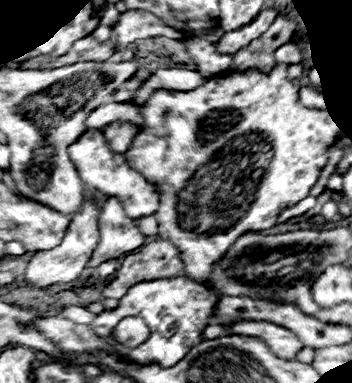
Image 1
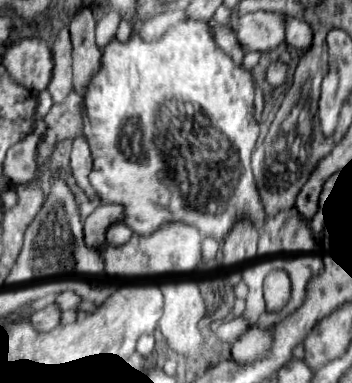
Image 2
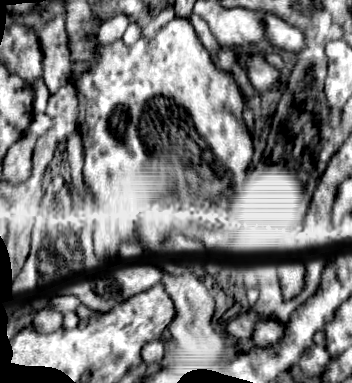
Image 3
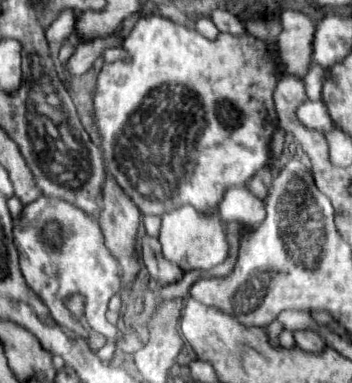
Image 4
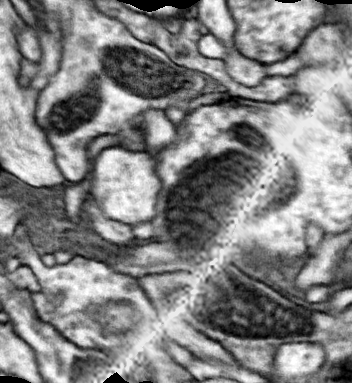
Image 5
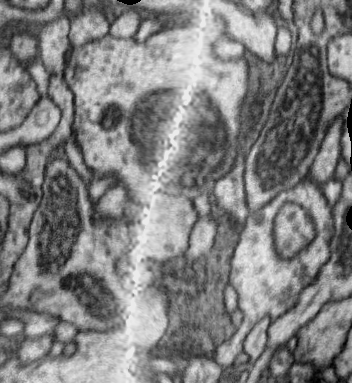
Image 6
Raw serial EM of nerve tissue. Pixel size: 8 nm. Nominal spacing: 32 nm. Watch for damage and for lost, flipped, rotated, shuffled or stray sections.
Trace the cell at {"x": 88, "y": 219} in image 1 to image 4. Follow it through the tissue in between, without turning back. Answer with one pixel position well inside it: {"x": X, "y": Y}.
{"x": 153, "y": 361}

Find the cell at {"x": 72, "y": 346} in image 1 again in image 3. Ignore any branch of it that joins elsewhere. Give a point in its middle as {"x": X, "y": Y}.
{"x": 265, "y": 334}

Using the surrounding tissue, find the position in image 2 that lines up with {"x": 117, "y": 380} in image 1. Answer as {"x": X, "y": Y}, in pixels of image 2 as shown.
{"x": 315, "y": 334}

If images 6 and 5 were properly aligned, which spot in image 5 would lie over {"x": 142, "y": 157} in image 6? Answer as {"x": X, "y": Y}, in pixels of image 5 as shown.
{"x": 209, "y": 159}

